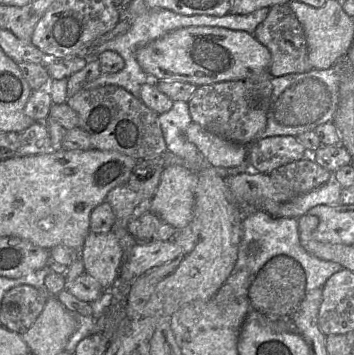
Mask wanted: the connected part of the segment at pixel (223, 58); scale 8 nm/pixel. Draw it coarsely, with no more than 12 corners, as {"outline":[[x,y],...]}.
{"outline":[[171,31],[136,51],[154,81],[197,87],[269,71],[253,34]]}

